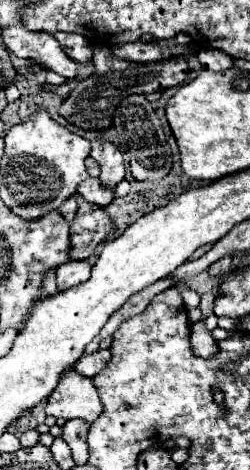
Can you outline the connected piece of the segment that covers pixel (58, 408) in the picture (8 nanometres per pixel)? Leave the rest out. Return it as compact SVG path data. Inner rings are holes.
M72 371L62 375L58 387L46 401L46 413L56 419L84 419L96 421L102 413L102 403L92 379Z

